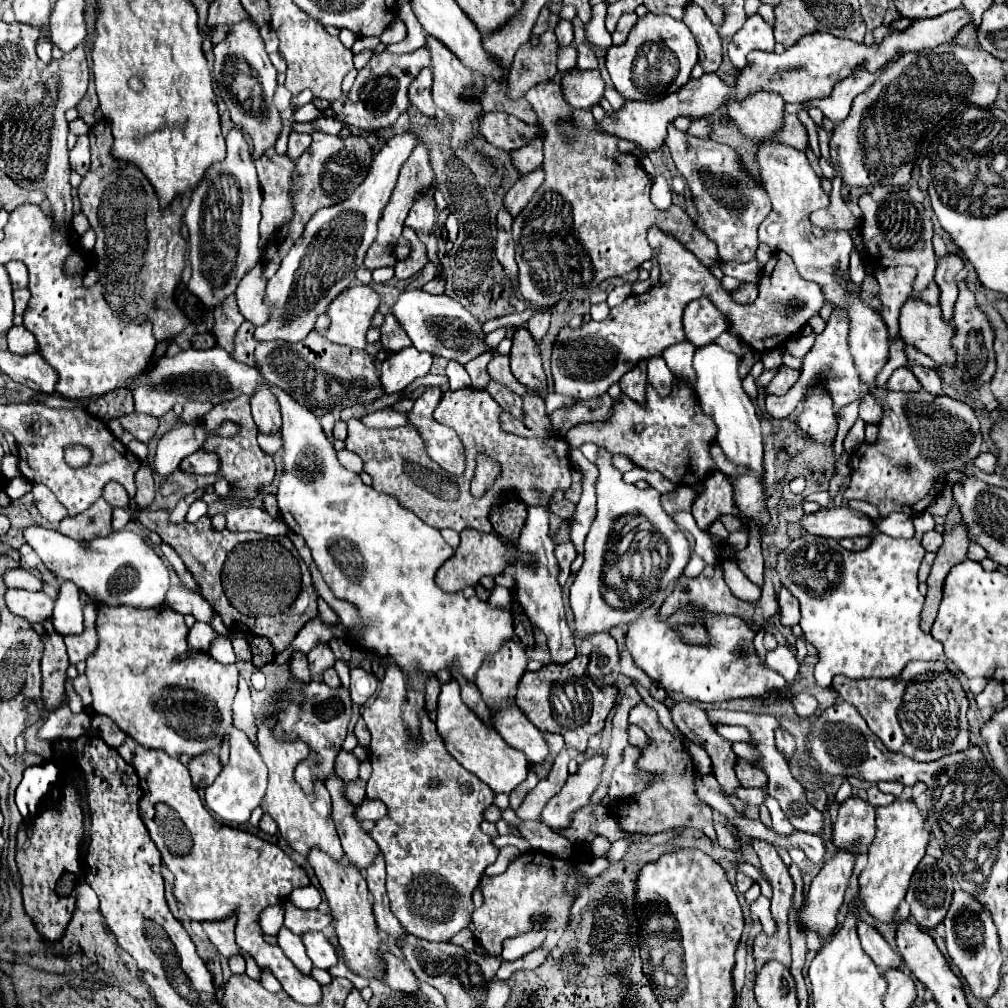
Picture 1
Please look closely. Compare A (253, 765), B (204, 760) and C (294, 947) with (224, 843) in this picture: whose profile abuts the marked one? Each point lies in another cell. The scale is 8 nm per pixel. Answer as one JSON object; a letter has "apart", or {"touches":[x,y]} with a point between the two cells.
{"A":{"touches":[211,811]},"B":{"touches":[190,777]},"C":{"touches":[291,960]}}

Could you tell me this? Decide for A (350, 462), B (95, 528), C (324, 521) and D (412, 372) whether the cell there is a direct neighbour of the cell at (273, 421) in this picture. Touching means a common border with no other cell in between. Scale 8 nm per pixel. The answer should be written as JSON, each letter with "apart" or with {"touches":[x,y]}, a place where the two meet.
{"A":"apart","B":"apart","C":{"touches":[279,406]},"D":"apart"}

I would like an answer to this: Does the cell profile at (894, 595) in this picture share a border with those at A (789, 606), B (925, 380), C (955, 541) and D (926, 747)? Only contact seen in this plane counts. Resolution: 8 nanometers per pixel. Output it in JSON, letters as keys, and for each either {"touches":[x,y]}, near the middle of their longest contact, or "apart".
{"A":{"touches":[795,598]},"B":"apart","C":{"touches":[919,618]},"D":{"touches":[881,678]}}

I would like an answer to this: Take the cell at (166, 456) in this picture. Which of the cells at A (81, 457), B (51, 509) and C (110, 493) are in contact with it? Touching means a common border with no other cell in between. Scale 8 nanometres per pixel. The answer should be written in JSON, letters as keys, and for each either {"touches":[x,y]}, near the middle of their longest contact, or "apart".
{"A":"apart","B":"apart","C":"apart"}

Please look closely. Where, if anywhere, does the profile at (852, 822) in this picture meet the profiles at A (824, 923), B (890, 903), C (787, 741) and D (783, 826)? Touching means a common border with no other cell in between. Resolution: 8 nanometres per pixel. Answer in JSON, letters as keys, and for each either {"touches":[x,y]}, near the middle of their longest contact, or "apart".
{"A":{"touches":[849,852]},"B":{"touches":[874,832]},"C":"apart","D":"apart"}

